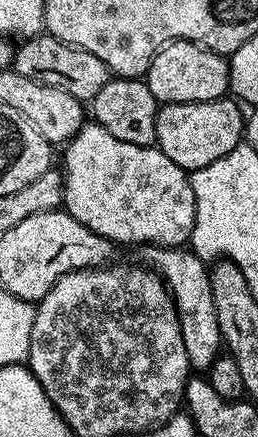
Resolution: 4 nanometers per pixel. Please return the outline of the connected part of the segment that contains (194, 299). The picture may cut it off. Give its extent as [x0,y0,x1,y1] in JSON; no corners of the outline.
[146,247,223,371]

